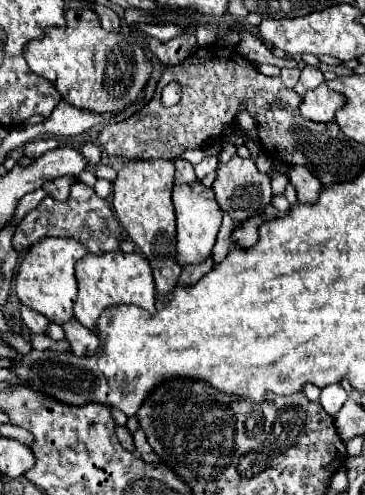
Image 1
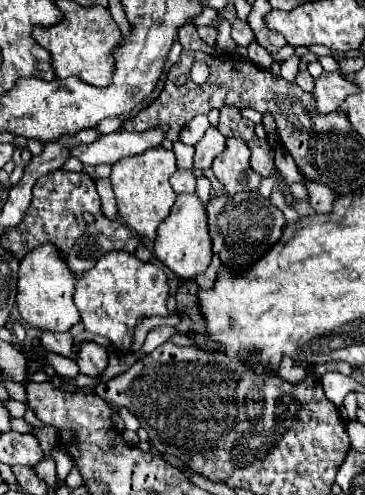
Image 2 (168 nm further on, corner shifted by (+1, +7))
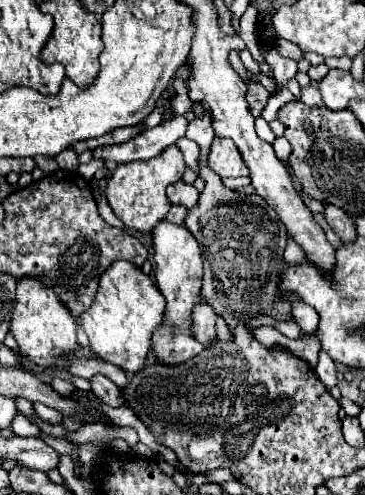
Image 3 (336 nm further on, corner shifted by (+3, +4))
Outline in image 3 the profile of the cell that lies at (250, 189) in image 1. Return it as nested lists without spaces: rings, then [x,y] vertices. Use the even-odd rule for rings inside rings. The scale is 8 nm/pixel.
[[[214,137],[210,155],[208,155],[208,167],[222,179],[248,175],[248,167],[244,165],[242,155],[240,155],[238,147],[232,143],[232,139]]]

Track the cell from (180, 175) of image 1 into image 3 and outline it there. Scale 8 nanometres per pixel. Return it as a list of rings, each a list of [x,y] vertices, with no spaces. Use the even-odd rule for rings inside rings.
[[[184,181],[170,185],[166,189],[166,193],[168,193],[168,199],[170,199],[172,205],[184,205],[186,209],[194,207],[198,203],[198,195],[200,195],[194,185],[186,185]]]

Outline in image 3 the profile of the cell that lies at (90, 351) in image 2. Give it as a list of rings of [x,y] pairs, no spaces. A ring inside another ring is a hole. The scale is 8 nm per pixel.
[[[94,375],[90,383],[92,383],[92,393],[104,405],[110,405],[110,407],[122,407],[124,405],[124,397],[120,395],[118,387],[110,379],[106,379],[104,375]]]

